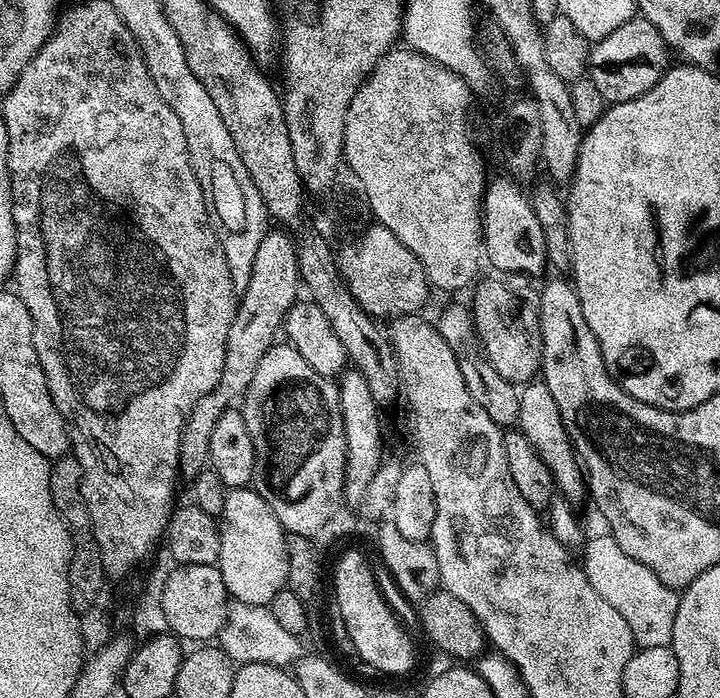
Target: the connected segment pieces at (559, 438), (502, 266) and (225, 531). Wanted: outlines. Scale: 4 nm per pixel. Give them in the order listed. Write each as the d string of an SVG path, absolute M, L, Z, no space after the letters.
M540 378L529 380L519 389L519 394L518 431L530 442L530 446L534 446L534 450L538 450L538 458L546 462L557 493L573 502L579 501L579 496L583 497L586 492L584 469L580 466L571 438L566 434L566 426L562 426L562 414L558 414L558 402L554 402L554 397L550 395L550 386L546 386Z
M501 174L497 180L489 179L484 190L482 219L484 222L484 250L487 263L492 263L496 270L507 270L512 274L523 274L529 278L543 277L544 268L549 267L546 258L546 238L542 238L542 226L538 226L538 218L532 209L531 199L523 192L517 181Z
M255 487L233 488L226 498L226 506L222 506L222 514L218 517L218 523L220 526L218 567L226 582L229 597L247 604L271 605L274 594L278 594L288 582L288 563L286 562L288 542L284 527L278 522L274 510L270 510L270 506L257 494Z

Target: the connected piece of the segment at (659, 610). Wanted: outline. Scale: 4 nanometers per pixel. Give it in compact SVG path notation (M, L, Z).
M609 533L592 537L585 543L580 565L590 586L617 610L630 627L633 643L639 648L670 646L679 593L668 588L649 567L630 558Z

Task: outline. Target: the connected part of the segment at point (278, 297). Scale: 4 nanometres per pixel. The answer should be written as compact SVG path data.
M269 230L258 246L258 254L254 254L250 282L238 296L234 322L226 340L226 362L222 364L222 378L218 378L218 386L210 390L210 394L206 394L198 406L194 406L182 432L180 476L185 481L191 482L197 474L205 471L209 463L210 437L214 435L214 425L218 423L218 418L222 418L222 414L233 411L243 401L254 378L254 370L258 370L258 362L262 362L262 354L266 354L266 350L277 343L284 316L297 303L296 291L301 291L301 288L300 260L296 256L295 239L287 231Z

